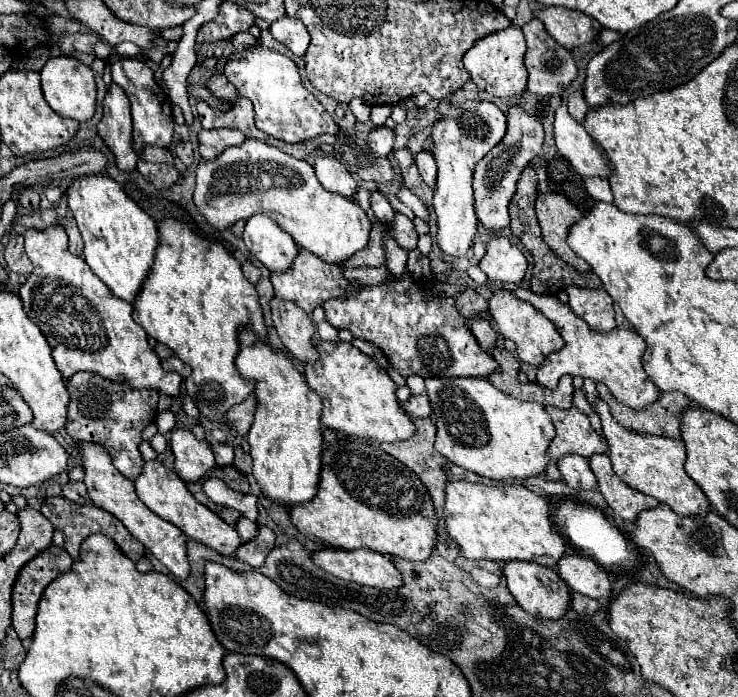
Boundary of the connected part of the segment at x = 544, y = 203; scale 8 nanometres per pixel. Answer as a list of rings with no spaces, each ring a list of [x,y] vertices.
[[[539,194],[535,208],[537,208],[537,218],[539,218],[539,224],[543,230],[543,240],[547,242],[547,246],[557,256],[567,260],[573,268],[587,274],[591,270],[589,264],[583,258],[579,258],[565,242],[569,228],[575,222],[579,222],[585,214],[581,210],[577,210],[561,194]]]

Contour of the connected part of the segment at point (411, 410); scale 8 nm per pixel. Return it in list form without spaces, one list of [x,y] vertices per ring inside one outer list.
[[[427,394],[411,396],[407,402],[403,402],[403,408],[407,410],[407,414],[409,414],[411,418],[429,418],[431,412],[433,412]]]

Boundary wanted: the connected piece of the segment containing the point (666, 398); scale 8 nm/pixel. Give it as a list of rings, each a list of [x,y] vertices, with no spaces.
[[[597,384],[597,390],[599,390],[599,398],[609,404],[611,414],[621,426],[639,434],[681,438],[679,416],[691,406],[691,400],[687,400],[687,396],[679,392],[671,392],[671,394],[663,392],[659,400],[647,406],[645,410],[631,410],[619,400],[615,400],[603,384]]]

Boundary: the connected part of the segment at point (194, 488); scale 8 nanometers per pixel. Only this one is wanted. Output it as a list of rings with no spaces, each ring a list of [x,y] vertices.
[[[201,478],[201,480],[197,480],[197,482],[193,482],[193,484],[187,484],[187,488],[191,490],[191,494],[199,500],[199,502],[203,502],[205,506],[209,504],[209,498],[205,496],[205,492],[203,492],[203,482],[205,482],[207,478]]]

